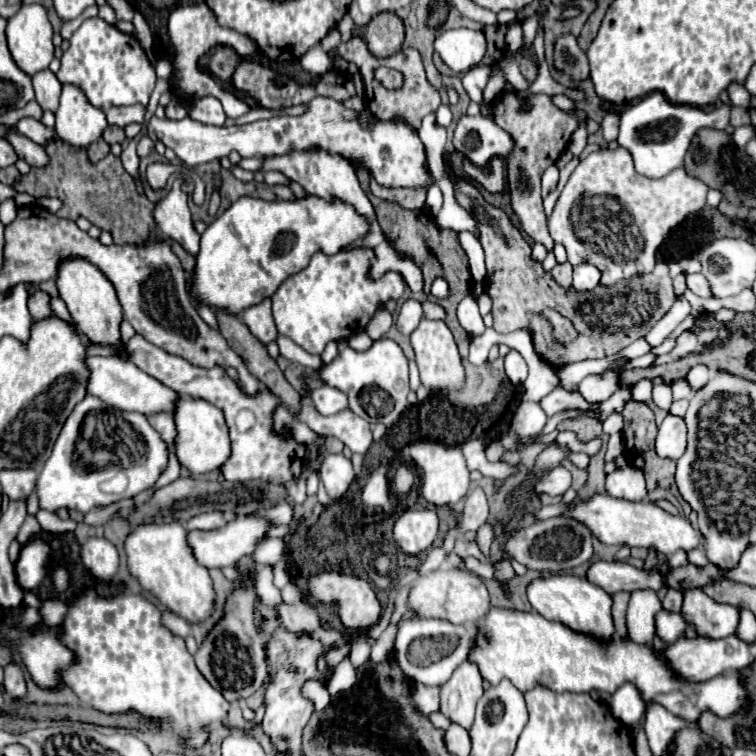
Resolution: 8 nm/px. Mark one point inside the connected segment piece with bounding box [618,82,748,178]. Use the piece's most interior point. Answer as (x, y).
(657, 133)

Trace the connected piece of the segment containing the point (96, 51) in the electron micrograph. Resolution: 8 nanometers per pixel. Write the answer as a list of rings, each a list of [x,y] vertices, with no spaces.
[[[88,18],[70,38],[70,48],[62,54],[62,66],[56,74],[62,84],[76,84],[84,90],[90,104],[108,110],[112,106],[148,104],[156,84],[154,66],[148,62],[140,42],[120,32],[102,18]]]

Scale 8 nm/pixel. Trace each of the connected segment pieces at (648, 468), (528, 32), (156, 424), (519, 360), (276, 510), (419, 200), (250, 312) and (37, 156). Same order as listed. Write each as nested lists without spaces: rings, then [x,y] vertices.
[[[628,402],[626,408],[624,408],[624,412],[622,412],[622,416],[624,416],[624,430],[622,430],[622,436],[624,436],[624,448],[626,448],[626,458],[628,458],[628,462],[644,472],[648,490],[654,490],[656,486],[662,486],[662,488],[670,490],[670,492],[680,500],[682,510],[684,510],[684,514],[688,516],[688,514],[692,512],[692,508],[680,498],[678,488],[676,488],[676,484],[674,484],[674,468],[676,468],[674,460],[660,458],[660,456],[656,456],[656,450],[654,450],[654,438],[656,438],[654,412],[652,412],[646,404],[642,404],[642,402]]]
[[[532,16],[532,18],[524,20],[524,22],[522,22],[522,30],[524,30],[524,44],[522,44],[522,48],[528,48],[528,46],[532,46],[534,38],[536,38],[536,32],[538,32],[538,18]]]
[[[156,412],[152,416],[148,416],[148,422],[152,424],[152,428],[156,428],[160,432],[160,436],[168,442],[174,444],[176,438],[176,428],[174,428],[174,418],[168,412]]]
[[[512,350],[512,352],[504,358],[504,362],[506,362],[506,376],[508,376],[508,380],[510,380],[514,386],[524,384],[526,376],[528,376],[526,360],[524,360],[516,350]]]
[[[288,502],[288,504],[278,504],[262,514],[266,514],[268,518],[272,518],[272,522],[276,524],[290,524],[294,520],[294,502]]]
[[[374,176],[370,178],[370,190],[374,196],[396,202],[410,210],[424,210],[426,192],[428,192],[428,188],[384,188],[384,186],[376,184]]]
[[[262,300],[260,304],[246,308],[242,312],[242,320],[262,344],[276,340],[278,332],[276,332],[276,324],[274,324],[274,318],[270,312],[270,300]]]
[[[12,128],[6,132],[4,138],[12,144],[16,156],[22,158],[22,160],[26,160],[30,166],[46,166],[46,164],[48,164],[48,156],[46,156],[44,148],[42,148],[40,144],[32,142],[30,138],[18,134],[18,132],[12,130]]]

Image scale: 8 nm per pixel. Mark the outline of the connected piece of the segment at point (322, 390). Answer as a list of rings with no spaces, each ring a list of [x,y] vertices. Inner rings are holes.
[[[326,384],[312,392],[312,402],[314,402],[316,410],[324,416],[338,414],[348,408],[348,396],[344,396],[344,392],[340,392],[338,388],[332,388]]]

